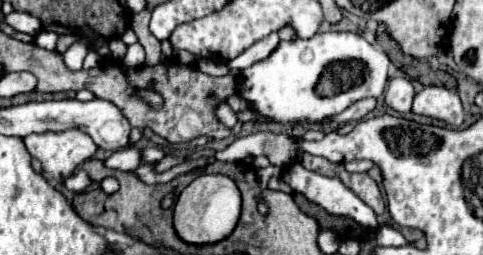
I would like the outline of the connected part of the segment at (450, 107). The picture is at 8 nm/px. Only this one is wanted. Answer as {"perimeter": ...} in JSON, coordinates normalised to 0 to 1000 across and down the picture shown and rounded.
{"perimeter":[[[905,333],[876,341],[867,365],[859,365],[851,435],[863,451],[913,467],[942,498],[954,490],[959,459],[963,459],[950,373],[925,341],[905,341]]]}

